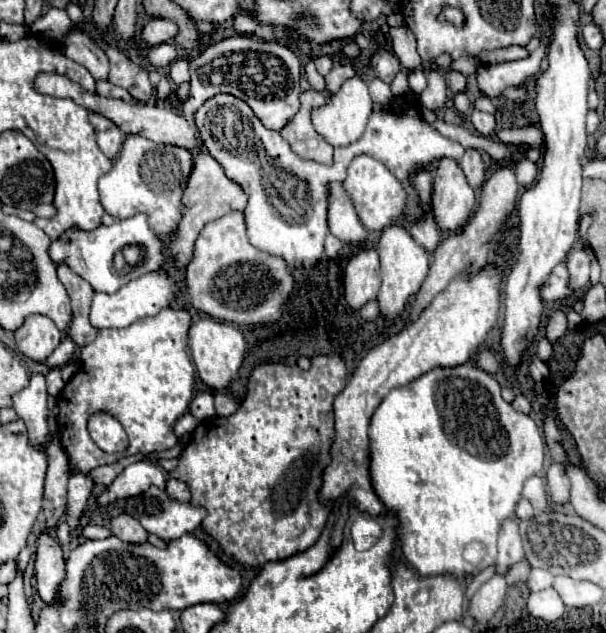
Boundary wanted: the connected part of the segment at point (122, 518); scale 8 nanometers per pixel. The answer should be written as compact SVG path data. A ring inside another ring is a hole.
M118 514L116 518L110 520L110 532L114 536L118 536L124 542L146 542L148 532L140 526L140 522L136 518L132 518L130 514Z

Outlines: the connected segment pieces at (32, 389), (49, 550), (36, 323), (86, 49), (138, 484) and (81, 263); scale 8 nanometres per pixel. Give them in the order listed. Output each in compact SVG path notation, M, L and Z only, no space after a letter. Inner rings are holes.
M34 374L30 378L30 384L12 396L14 410L20 420L24 420L30 444L46 448L50 442L50 430L48 430L48 406L46 406L46 378L44 374Z
M42 534L38 538L36 550L38 550L38 558L36 558L38 594L44 600L44 604L50 606L58 600L60 584L66 578L66 564L64 564L60 544L48 534Z
M32 314L14 332L14 340L16 340L16 348L24 356L28 356L34 362L44 364L46 358L60 344L62 332L56 328L56 324L50 318L42 314Z
M82 32L68 34L62 40L62 50L64 50L64 54L68 58L72 58L74 62L78 62L84 68L88 68L88 72L92 74L96 81L107 80L110 72L108 56L86 34L82 34Z
M148 460L134 462L134 464L126 466L114 478L114 482L110 486L106 486L96 496L96 504L106 506L106 504L116 502L116 500L132 498L132 496L148 490L148 486L152 486L152 484L158 488L164 488L166 486L166 472Z
M134 214L132 218L124 218L112 226L98 226L96 230L82 232L82 230L68 230L60 240L50 244L50 256L52 260L68 264L78 276L82 276L86 282L92 284L96 292L116 292L126 282L158 270L166 262L166 242L148 226L146 214ZM128 244L144 246L144 262L132 266L130 270L118 270L114 264L114 256Z

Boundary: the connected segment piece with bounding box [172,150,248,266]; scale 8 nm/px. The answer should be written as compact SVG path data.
M200 150L200 154L194 158L194 170L190 174L188 188L184 192L182 202L184 202L184 216L180 220L178 232L172 238L172 254L174 254L174 260L176 260L178 266L186 266L190 262L192 250L194 250L194 242L200 236L202 228L208 222L218 220L218 218L222 218L224 214L228 214L232 210L244 210L244 206L248 202L248 196L244 194L240 184L232 182L224 174L224 168L216 162L216 158L212 158L206 150Z

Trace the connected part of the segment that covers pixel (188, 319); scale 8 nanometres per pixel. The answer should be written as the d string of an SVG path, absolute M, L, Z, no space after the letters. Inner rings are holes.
M164 308L160 314L150 318L140 318L134 324L126 328L102 328L94 342L84 346L80 350L82 366L80 370L70 378L70 382L64 386L64 390L58 394L58 430L62 434L62 446L70 460L70 472L72 474L88 474L88 470L110 464L122 454L104 454L88 434L88 416L94 412L110 412L120 420L124 430L128 432L130 446L124 454L150 454L150 452L162 452L168 448L174 448L178 438L174 436L174 422L188 410L188 404L192 400L194 390L194 364L188 356L188 330L192 324L192 314L188 310L174 310Z

